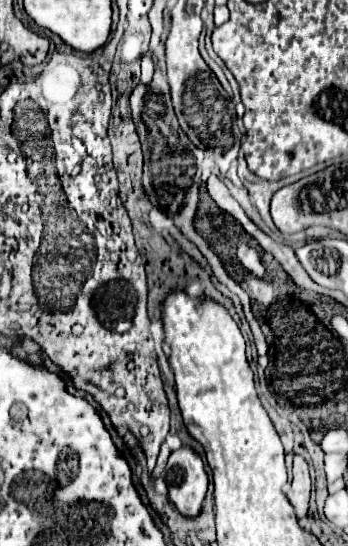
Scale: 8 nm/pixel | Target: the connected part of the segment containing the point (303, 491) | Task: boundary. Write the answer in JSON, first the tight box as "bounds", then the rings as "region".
{"bounds":[286,454,310,518],"region":[[[296,454],[294,466],[292,466],[292,482],[286,488],[286,496],[288,496],[290,504],[294,506],[298,518],[306,516],[308,498],[310,498],[310,474],[308,474],[308,468],[306,468],[306,472],[300,472],[300,462],[306,464],[306,460],[300,454]]]}

